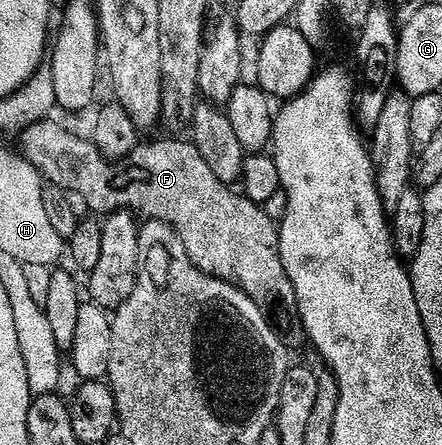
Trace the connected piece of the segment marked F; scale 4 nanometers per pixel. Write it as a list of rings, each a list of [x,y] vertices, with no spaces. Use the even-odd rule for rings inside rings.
[[[52,118],[39,120],[23,129],[18,136],[20,155],[25,156],[40,171],[47,183],[58,186],[66,193],[82,194],[82,202],[86,202],[89,213],[131,212],[137,218],[169,224],[178,238],[182,238],[182,246],[186,246],[186,254],[190,254],[190,262],[194,262],[198,270],[243,288],[244,293],[257,302],[276,300],[283,292],[291,293],[292,283],[282,278],[284,267],[280,261],[280,230],[277,221],[272,221],[261,205],[246,199],[235,187],[219,181],[191,139],[168,138],[172,140],[156,140],[153,144],[140,142],[130,155],[113,162],[96,149],[87,135],[79,136],[54,121]]]

